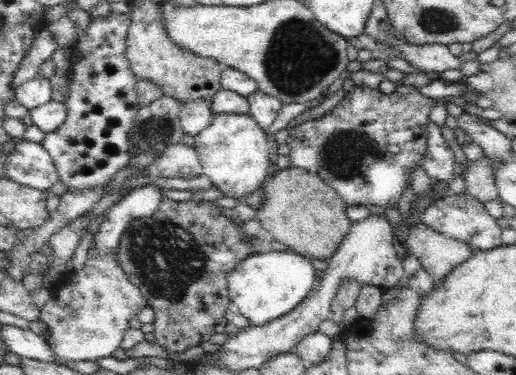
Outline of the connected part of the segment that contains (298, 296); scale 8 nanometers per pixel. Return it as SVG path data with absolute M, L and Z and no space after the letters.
M274 249L250 254L229 273L227 284L232 308L255 325L263 326L298 306L317 285L319 277L310 258L297 252Z

